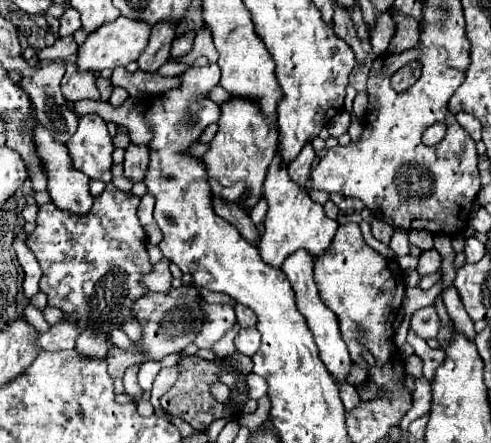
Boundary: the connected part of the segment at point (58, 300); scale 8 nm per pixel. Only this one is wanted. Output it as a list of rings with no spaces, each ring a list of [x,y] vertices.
[[[107,183],[103,193],[93,199],[93,207],[87,215],[63,211],[53,203],[39,205],[37,229],[27,237],[27,247],[33,251],[41,265],[43,277],[39,281],[39,287],[41,291],[45,291],[49,305],[59,307],[63,313],[77,313],[81,317],[81,335],[77,337],[77,351],[81,351],[81,355],[105,359],[111,329],[121,327],[125,321],[133,319],[133,315],[129,315],[129,305],[133,305],[133,301],[147,293],[147,289],[139,285],[139,279],[151,271],[151,263],[147,255],[147,245],[143,241],[145,231],[139,223],[137,207],[139,197],[133,191],[117,189],[113,183]]]

